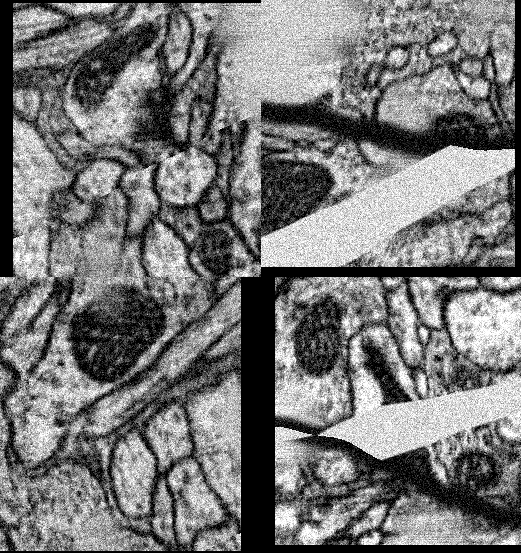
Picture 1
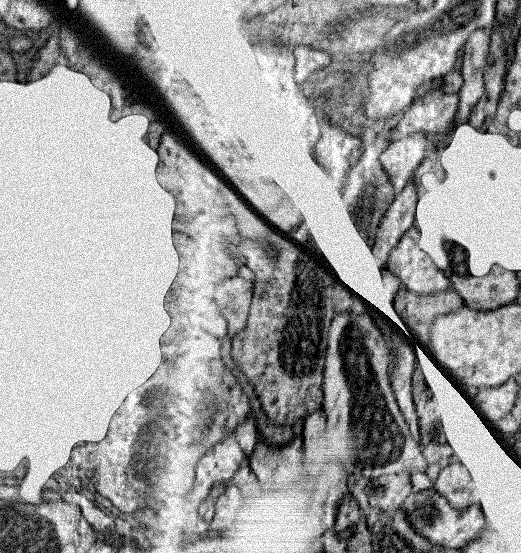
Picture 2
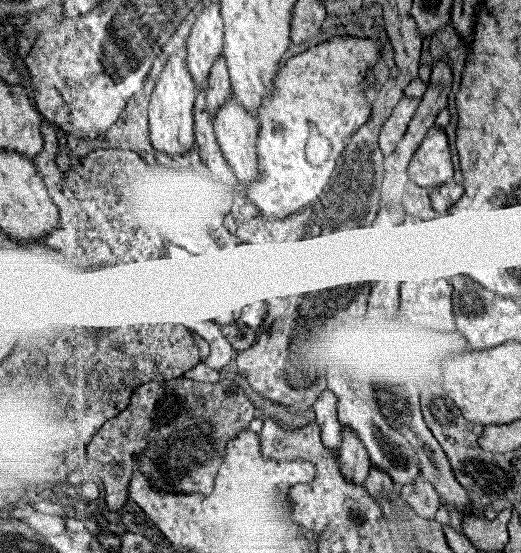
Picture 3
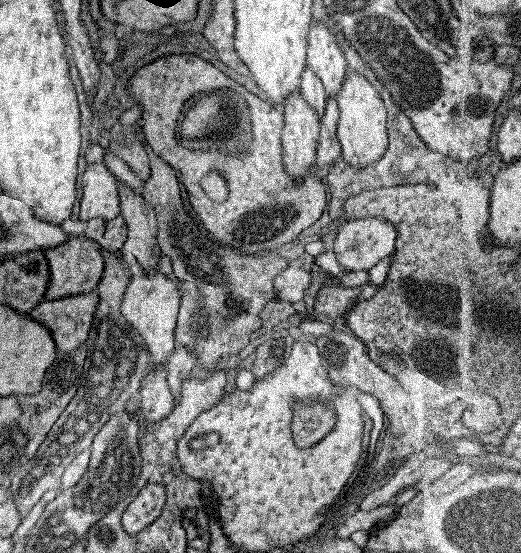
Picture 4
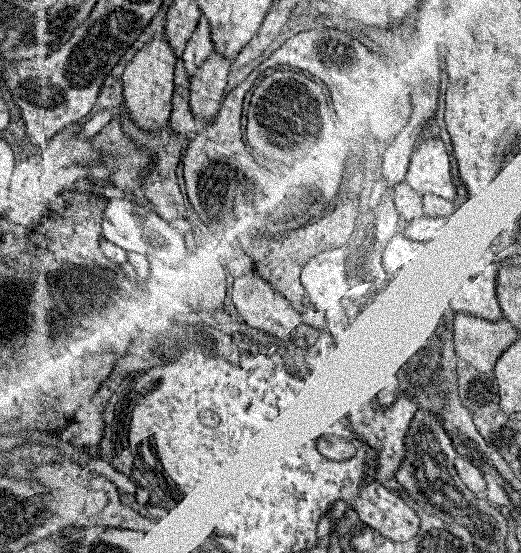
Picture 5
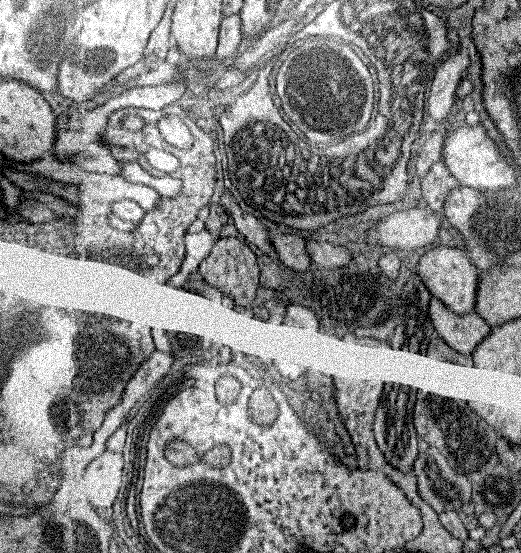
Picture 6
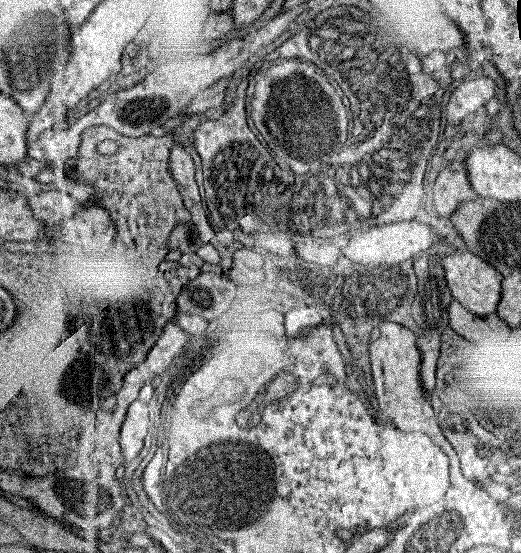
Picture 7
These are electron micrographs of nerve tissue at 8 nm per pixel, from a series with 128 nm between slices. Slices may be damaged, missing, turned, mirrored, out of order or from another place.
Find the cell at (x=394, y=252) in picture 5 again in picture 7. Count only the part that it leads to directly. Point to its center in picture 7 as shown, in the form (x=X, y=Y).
(x=478, y=286)

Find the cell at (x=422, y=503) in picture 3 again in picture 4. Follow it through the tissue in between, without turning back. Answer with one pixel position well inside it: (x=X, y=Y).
(x=70, y=477)

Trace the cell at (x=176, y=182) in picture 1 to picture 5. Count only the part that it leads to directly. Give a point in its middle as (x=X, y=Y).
(x=430, y=174)

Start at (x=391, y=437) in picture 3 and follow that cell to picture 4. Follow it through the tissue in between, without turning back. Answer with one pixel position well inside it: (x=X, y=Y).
(x=150, y=304)

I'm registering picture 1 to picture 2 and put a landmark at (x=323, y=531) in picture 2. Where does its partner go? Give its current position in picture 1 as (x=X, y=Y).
(x=390, y=506)

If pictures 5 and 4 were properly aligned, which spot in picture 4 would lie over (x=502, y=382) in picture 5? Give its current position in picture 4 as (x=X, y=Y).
(x=42, y=365)

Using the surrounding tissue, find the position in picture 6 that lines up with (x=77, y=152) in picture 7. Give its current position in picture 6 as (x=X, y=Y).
(x=97, y=124)

